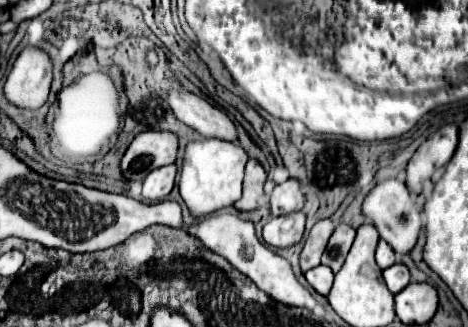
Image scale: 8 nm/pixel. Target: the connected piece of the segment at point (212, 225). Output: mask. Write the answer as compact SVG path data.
M219 211L219 213L213 213L213 215L205 217L201 223L197 223L195 237L199 237L205 247L209 247L217 255L225 257L231 265L235 265L243 275L247 275L271 299L275 299L275 301L279 301L283 305L291 305L291 307L305 307L305 309L313 309L315 307L315 299L295 279L295 273L293 273L289 261L285 257L269 251L265 245L259 243L259 239L255 239L253 223L241 221L235 215Z

